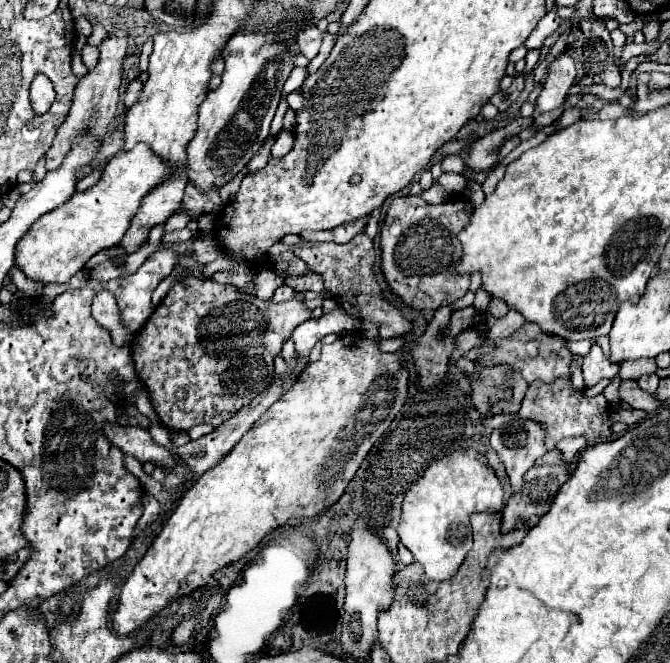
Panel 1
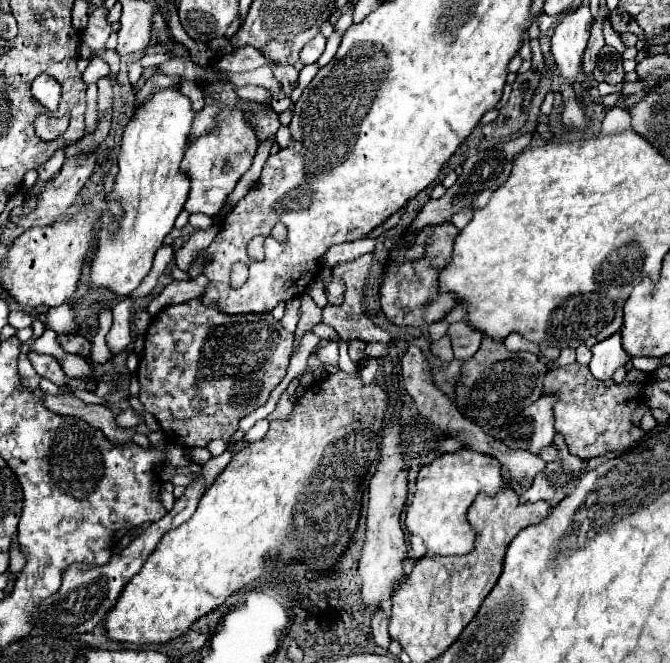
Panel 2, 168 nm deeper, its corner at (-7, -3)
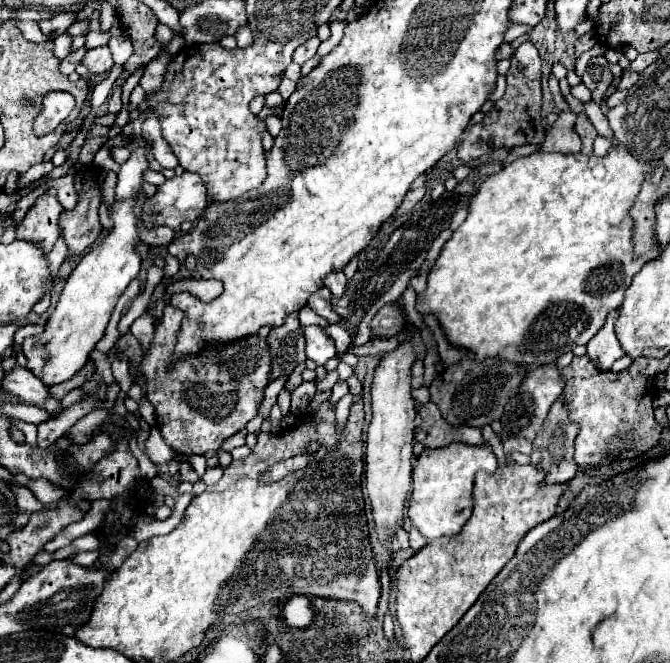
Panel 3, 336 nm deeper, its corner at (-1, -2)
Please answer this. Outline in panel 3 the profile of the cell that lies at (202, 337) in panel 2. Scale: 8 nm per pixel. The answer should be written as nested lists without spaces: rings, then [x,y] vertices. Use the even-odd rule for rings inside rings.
[[[164,308],[164,318],[156,324],[154,342],[142,360],[142,372],[148,384],[148,400],[156,408],[158,428],[166,444],[184,456],[210,456],[258,414],[264,388],[270,382],[268,342],[250,336],[228,346],[208,346],[198,356],[170,364],[168,358],[174,352],[182,318],[182,310]]]

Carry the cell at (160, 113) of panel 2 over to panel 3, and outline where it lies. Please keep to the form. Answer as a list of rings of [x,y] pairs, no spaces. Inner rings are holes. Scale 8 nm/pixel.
[[[140,148],[140,150],[134,150],[130,160],[126,164],[122,164],[120,172],[118,172],[118,184],[116,184],[116,204],[110,206],[110,216],[114,220],[114,228],[108,232],[108,236],[104,238],[104,242],[96,248],[96,250],[90,250],[82,260],[80,264],[74,268],[74,272],[70,274],[70,278],[66,280],[66,286],[60,294],[60,300],[56,304],[56,310],[50,314],[46,326],[44,326],[44,332],[38,334],[38,336],[32,336],[32,338],[26,338],[24,344],[22,344],[22,354],[26,356],[26,368],[32,370],[46,386],[54,386],[54,384],[60,384],[60,382],[66,382],[70,380],[78,370],[84,368],[84,364],[90,360],[90,352],[94,350],[96,342],[104,336],[106,332],[106,326],[108,326],[108,320],[112,316],[112,310],[118,302],[118,298],[122,296],[122,292],[126,290],[126,286],[138,276],[140,272],[140,256],[136,254],[134,250],[134,244],[140,242],[138,238],[138,218],[134,216],[134,204],[136,204],[136,194],[140,190],[140,186],[144,184],[142,180],[142,174],[144,170],[148,168],[148,162],[144,158],[144,152],[146,148]]]

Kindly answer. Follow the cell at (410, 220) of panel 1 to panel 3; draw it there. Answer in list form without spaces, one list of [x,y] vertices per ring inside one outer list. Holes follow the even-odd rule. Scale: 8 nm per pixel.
[[[394,302],[394,304],[382,306],[374,314],[374,318],[370,322],[370,334],[372,334],[370,340],[392,338],[402,330],[404,330],[404,312],[402,312],[402,306],[398,302]]]

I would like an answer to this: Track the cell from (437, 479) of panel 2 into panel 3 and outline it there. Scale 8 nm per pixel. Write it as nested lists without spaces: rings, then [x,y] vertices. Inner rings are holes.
[[[454,442],[444,448],[426,448],[418,456],[412,470],[412,494],[408,506],[408,516],[412,524],[424,534],[426,540],[458,534],[474,508],[474,474],[478,470],[494,472],[496,466],[496,456],[488,444],[468,446],[462,442]]]

